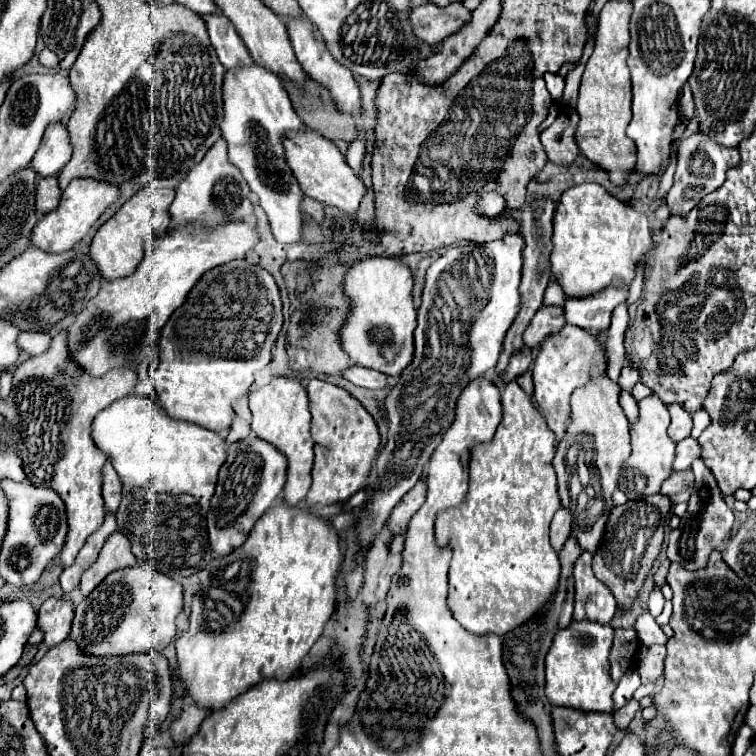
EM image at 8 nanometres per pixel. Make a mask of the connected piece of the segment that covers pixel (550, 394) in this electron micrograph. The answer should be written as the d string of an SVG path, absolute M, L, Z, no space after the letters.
M566 325L560 333L554 333L540 345L540 353L532 367L534 379L534 399L548 421L548 427L556 433L556 439L566 435L568 425L572 423L570 413L570 395L572 389L584 387L592 377L602 377L608 371L608 355L602 341L574 325Z

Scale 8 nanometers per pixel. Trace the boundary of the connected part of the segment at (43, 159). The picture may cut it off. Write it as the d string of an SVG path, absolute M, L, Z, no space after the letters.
M50 125L42 137L40 149L32 157L30 167L38 177L54 177L70 161L72 147L68 141L66 125Z

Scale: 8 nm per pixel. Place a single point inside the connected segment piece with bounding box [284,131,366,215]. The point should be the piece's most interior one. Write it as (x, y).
(323, 173)

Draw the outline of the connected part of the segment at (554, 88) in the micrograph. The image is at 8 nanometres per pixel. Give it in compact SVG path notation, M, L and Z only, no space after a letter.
M544 73L544 81L546 81L546 87L552 95L554 101L562 99L562 93L564 93L564 77L562 75L556 75L556 73Z

